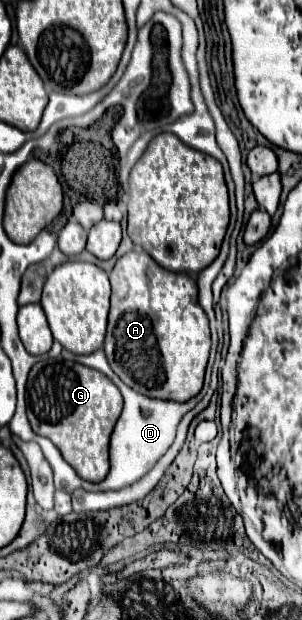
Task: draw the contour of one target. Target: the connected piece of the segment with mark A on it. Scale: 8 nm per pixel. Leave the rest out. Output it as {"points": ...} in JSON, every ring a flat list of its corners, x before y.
{"points":[[130,251,122,255,112,273,112,299,108,315,108,331,104,341,104,353,112,371,136,393,156,399,188,401,198,395,204,383,204,371,210,353,210,327,208,317,198,305,198,287,186,273,174,273,162,269,146,251]]}

